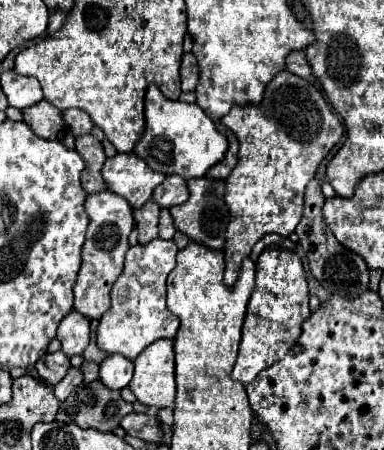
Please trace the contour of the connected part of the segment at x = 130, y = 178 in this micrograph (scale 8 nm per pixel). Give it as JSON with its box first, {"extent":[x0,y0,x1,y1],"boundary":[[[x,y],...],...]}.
{"extent":[102,154,166,208],"boundary":[[[116,154],[114,158],[106,158],[102,176],[108,184],[108,190],[126,198],[132,208],[144,206],[154,188],[166,178],[162,172],[154,172],[142,158],[130,154]]]}

